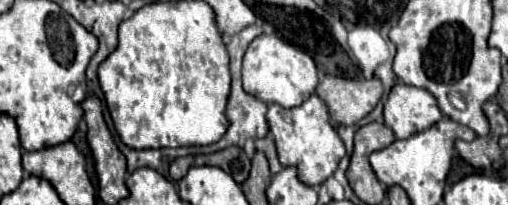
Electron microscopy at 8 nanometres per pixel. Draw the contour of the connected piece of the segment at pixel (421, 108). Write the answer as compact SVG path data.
M396 82L384 104L384 122L396 138L410 138L442 118L436 98L416 86Z

